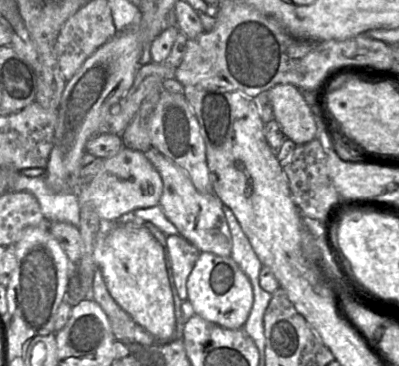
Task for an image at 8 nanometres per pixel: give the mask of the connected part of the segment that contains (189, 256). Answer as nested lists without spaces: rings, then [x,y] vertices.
[[[179,234],[166,236],[166,241],[175,287],[181,300],[185,301],[187,280],[201,252]]]

